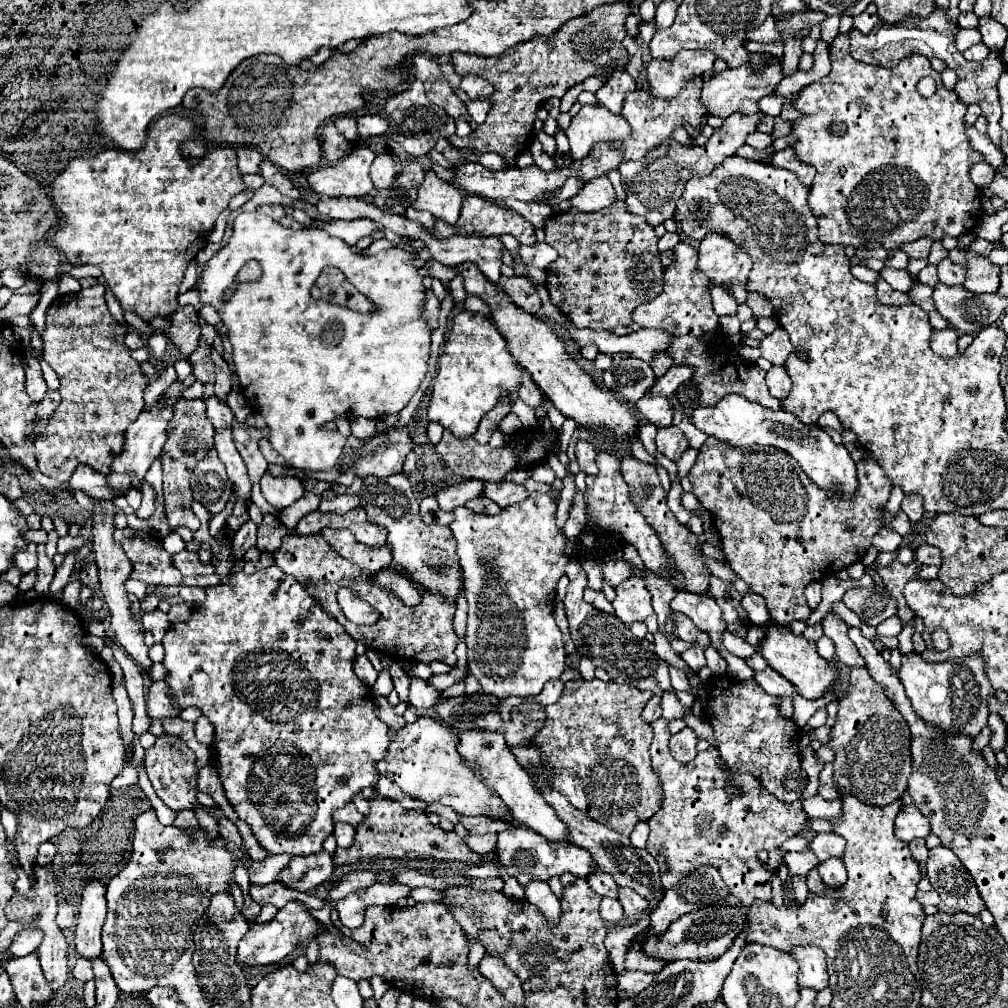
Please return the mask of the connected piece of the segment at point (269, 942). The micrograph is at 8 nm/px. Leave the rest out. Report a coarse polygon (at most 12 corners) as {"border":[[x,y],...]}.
{"border":[[289,900],[239,940],[243,968],[277,964],[315,936],[309,908]]}

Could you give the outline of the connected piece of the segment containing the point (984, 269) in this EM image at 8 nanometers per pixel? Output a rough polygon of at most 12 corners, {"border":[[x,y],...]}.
{"border":[[967,254],[969,292],[997,292],[999,266]]}

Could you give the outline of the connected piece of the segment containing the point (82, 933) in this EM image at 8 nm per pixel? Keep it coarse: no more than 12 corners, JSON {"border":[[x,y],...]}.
{"border":[[89,880],[81,894],[75,946],[101,954],[105,884]]}

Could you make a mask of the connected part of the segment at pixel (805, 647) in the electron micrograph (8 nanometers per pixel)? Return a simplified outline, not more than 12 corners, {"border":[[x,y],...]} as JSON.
{"border":[[771,624],[759,654],[803,698],[837,680],[815,644]]}

